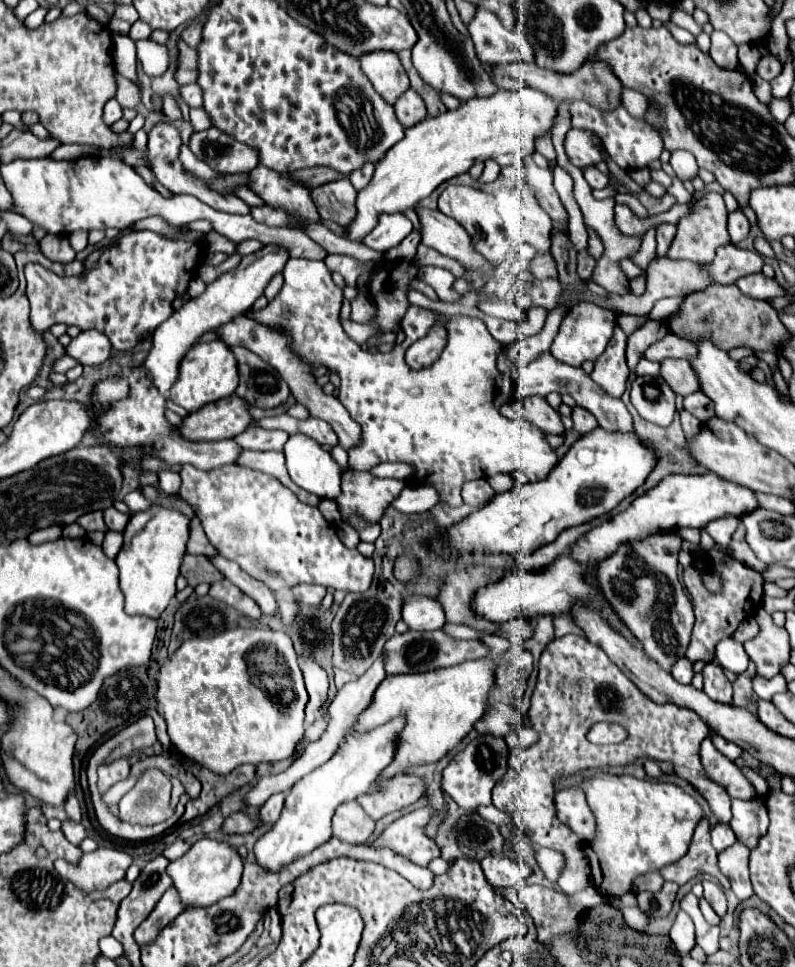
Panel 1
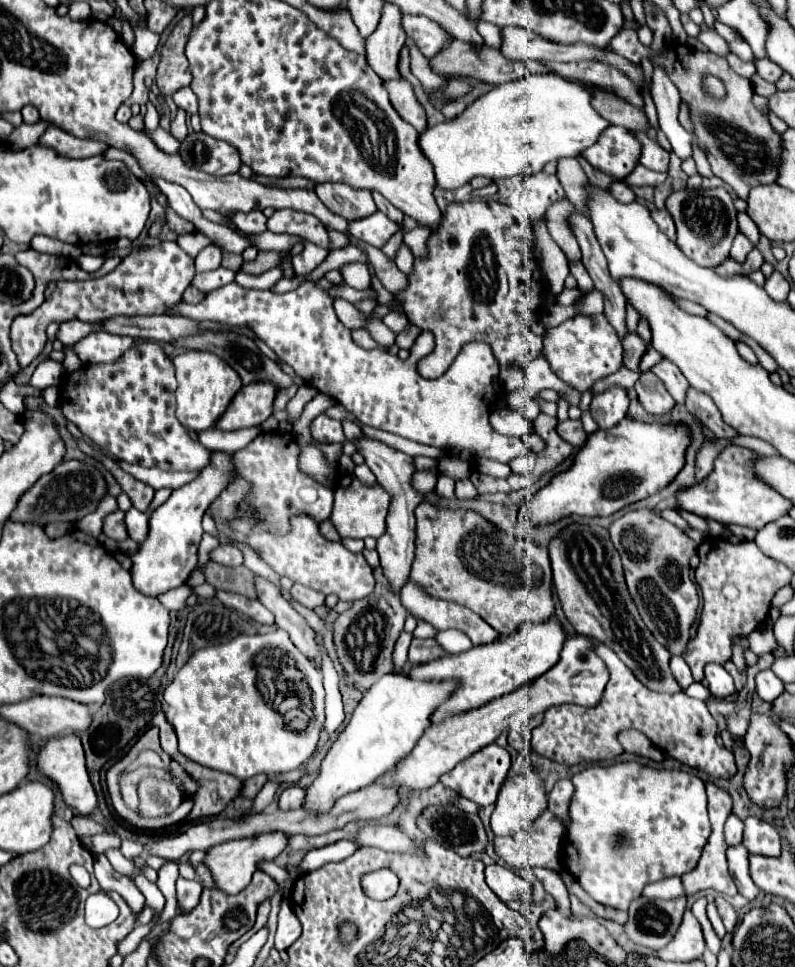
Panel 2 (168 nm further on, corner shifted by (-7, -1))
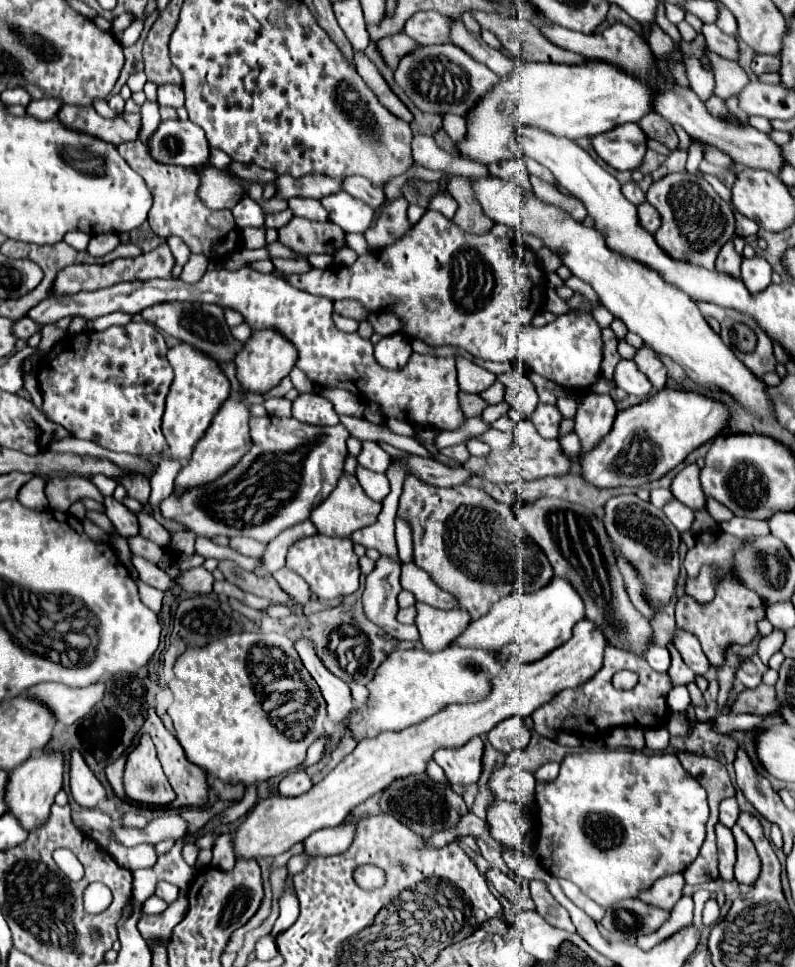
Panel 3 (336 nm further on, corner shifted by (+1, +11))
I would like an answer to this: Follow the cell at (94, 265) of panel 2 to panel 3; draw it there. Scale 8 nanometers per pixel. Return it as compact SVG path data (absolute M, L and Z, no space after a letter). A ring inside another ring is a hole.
M113 232L102 234L102 236L92 236L90 246L88 246L88 254L90 256L104 256L104 254L112 252L118 244L120 244L120 238L118 238L118 234Z

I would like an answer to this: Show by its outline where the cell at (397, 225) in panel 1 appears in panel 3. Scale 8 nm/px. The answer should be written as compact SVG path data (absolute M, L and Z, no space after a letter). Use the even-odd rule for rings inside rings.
M336 192L320 200L320 204L328 212L328 220L338 224L344 232L366 232L370 228L374 210L352 198L348 192Z

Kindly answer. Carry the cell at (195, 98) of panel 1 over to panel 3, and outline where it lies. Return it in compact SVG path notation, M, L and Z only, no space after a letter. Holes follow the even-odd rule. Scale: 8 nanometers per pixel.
M174 84L158 86L158 104L160 106L170 106L170 108L184 106L184 92L182 92L182 88L174 86Z

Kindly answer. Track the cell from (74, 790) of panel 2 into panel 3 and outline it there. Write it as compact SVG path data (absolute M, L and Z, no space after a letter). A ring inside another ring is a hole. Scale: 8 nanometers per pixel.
M72 752L70 758L70 790L74 800L84 808L96 808L96 804L106 798L106 788L90 772L78 752Z

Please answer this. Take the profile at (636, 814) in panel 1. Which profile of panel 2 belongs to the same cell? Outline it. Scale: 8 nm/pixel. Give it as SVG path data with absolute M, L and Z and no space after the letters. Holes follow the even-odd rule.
M616 762L610 766L592 766L586 768L578 774L572 776L572 784L576 788L572 800L570 800L570 826L568 830L568 838L566 838L566 846L564 846L564 854L562 854L562 864L564 868L578 880L578 884L586 890L586 894L590 898L594 898L596 902L610 906L610 908L618 908L618 910L628 910L630 902L634 898L638 898L642 894L642 888L650 882L658 882L662 878L668 876L682 876L686 872L690 872L696 864L698 858L702 854L702 848L710 836L710 822L708 822L708 810L706 810L706 788L704 782L694 774L694 772L684 772L684 770L658 770L652 766L644 766L640 762Z

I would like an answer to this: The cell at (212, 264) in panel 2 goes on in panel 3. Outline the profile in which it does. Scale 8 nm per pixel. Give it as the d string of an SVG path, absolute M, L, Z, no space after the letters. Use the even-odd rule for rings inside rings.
M190 254L188 262L182 268L182 276L180 278L184 282L196 282L196 280L200 280L204 276L204 272L206 272L208 262L210 260L206 256L202 256L202 254Z

